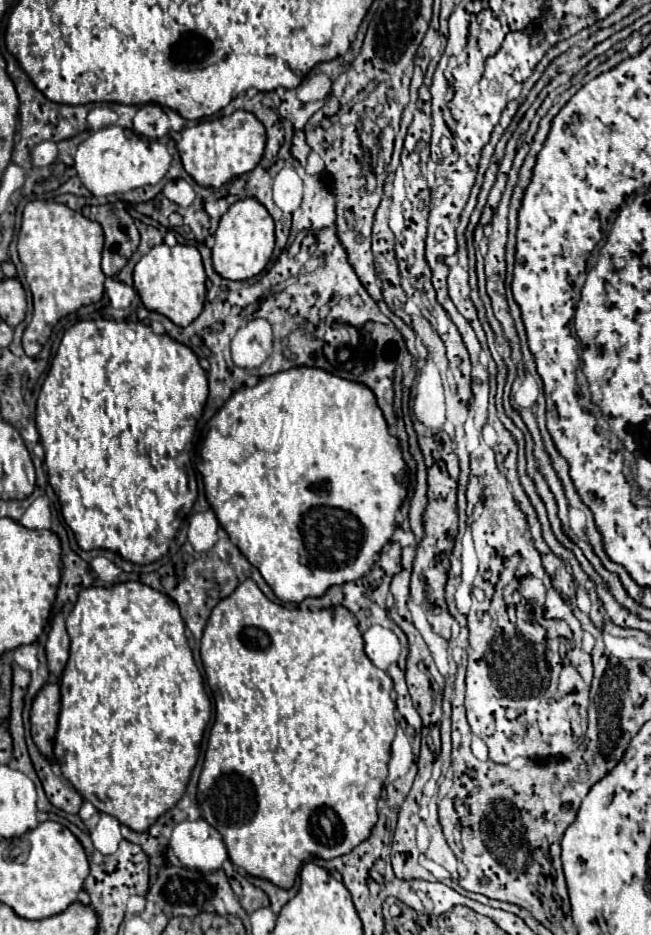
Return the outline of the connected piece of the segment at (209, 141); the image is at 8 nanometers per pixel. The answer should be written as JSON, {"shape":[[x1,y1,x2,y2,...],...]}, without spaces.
{"shape":[[235,111,229,117,215,121,199,121,193,127,181,131,181,141,177,143,185,171,201,187,221,187,223,183,249,173,257,167,265,149,265,127,249,111]]}

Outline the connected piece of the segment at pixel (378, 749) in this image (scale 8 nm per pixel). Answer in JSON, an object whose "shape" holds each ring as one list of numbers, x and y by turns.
{"shape":[[253,579,241,583,241,587,237,587,237,591,229,595,229,599,217,603,205,627,205,635,201,638,200,654,215,699,215,723,209,735,209,747,205,753,205,763,197,791,197,801,203,811,203,819,207,823,213,823,213,827,221,831,225,845,229,847,229,859,235,867,245,869,253,877,269,879,273,885,281,889,291,889,303,863,311,859,333,859,349,853,369,837,373,825,377,823,377,803,387,777,391,743,397,731,395,703,391,699,393,681,385,671,369,663,363,651,361,631,357,629,353,615,345,611,345,607,331,607,321,611,309,611,299,607,287,609,283,605,269,601]]}

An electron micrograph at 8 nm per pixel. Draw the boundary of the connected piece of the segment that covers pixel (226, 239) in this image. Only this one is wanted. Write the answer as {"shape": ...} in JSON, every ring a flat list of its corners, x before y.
{"shape":[[253,197,235,201,229,211,221,217,215,231,213,245,213,267,223,279,251,279,265,269,275,247,275,225,267,209]]}

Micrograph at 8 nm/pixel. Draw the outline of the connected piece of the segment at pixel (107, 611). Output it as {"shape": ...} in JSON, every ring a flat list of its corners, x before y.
{"shape":[[139,581,117,583,113,587,89,587,81,591,71,615,67,617,67,633,71,637,71,657,61,677,61,715,59,715,59,729,55,737,55,761,59,763,63,775,83,795,83,799,91,801,97,807,97,811,117,817,123,825,131,827,133,831,147,831,157,821,159,815,173,809,177,801,183,797,191,771,199,757,199,743,203,739,203,731,211,717,211,701,203,689,203,677,187,645,185,623,181,619,179,607,171,597]]}

